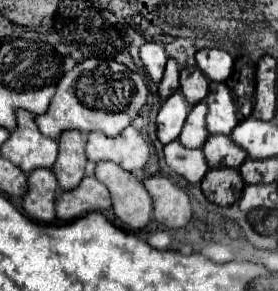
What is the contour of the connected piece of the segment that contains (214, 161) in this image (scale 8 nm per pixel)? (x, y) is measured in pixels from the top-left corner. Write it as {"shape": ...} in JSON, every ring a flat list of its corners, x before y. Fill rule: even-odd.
{"shape":[[211,135,203,145,203,153,211,169,217,167,237,169,247,159,247,153,239,145,233,145,233,141,229,141,229,137,225,135]]}

